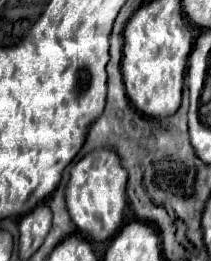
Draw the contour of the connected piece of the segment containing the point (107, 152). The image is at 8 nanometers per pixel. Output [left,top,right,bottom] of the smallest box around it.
[66,148,128,240]

